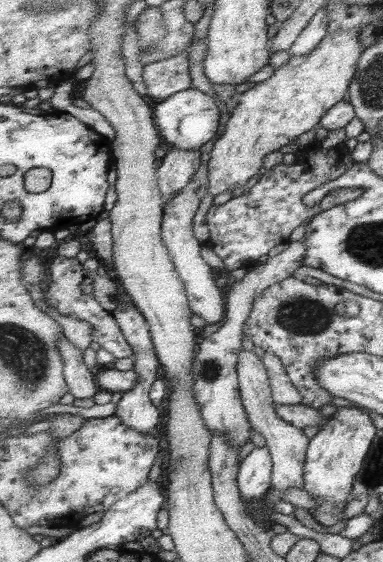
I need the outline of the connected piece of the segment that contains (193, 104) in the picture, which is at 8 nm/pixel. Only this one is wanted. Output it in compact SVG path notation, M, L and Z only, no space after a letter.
M191 87L157 104L154 108L154 117L169 147L197 150L211 142L219 132L219 118L221 118L221 110L215 101L210 94Z

